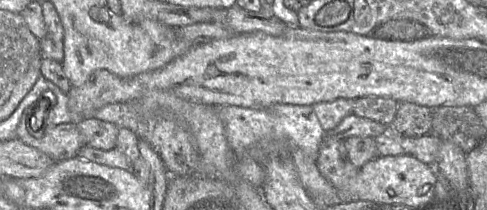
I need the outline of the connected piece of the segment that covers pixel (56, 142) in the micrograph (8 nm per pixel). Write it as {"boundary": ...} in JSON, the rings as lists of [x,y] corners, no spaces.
{"boundary":[[[26,111],[18,125],[17,139],[36,148],[50,157],[54,163],[65,161],[78,156],[85,146],[80,134],[78,123],[64,123],[48,126],[43,129],[43,124],[32,129],[30,123],[32,111]]]}

